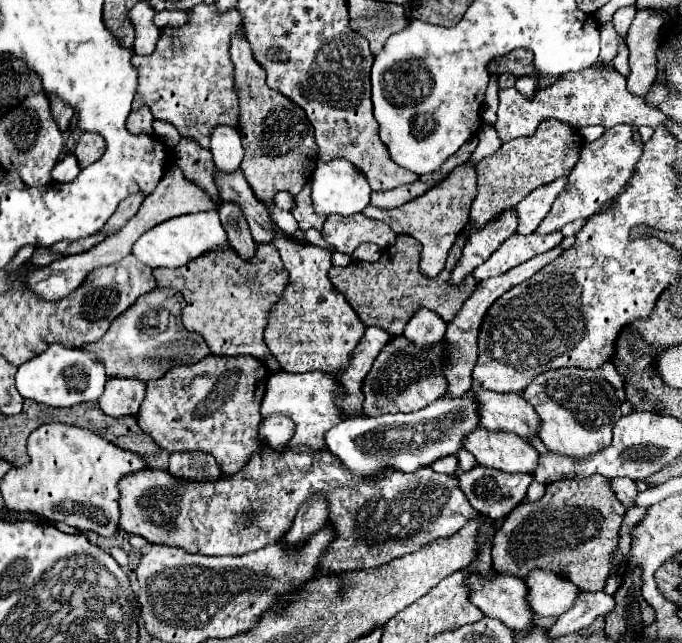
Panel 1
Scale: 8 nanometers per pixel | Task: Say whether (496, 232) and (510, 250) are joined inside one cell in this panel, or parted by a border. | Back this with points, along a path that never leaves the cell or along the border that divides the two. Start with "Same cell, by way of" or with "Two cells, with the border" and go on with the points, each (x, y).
Two cells, with the border (473, 273), (510, 236), (516, 234)

